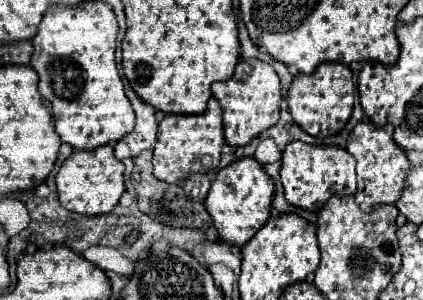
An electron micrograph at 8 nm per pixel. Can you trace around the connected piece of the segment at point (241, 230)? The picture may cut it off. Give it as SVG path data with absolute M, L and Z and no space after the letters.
M241 158L229 164L227 168L217 172L217 178L211 184L211 190L205 200L205 208L213 218L213 224L223 242L245 246L257 230L271 218L271 202L273 202L275 184L267 176L265 168L255 158Z

